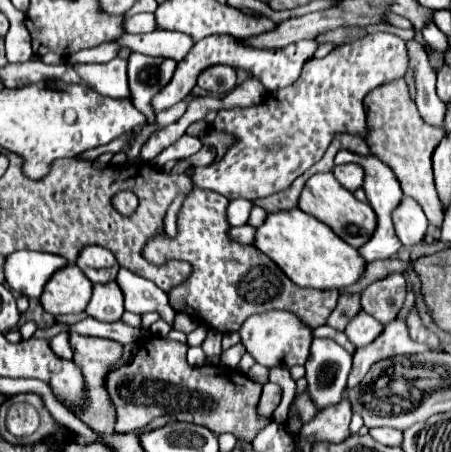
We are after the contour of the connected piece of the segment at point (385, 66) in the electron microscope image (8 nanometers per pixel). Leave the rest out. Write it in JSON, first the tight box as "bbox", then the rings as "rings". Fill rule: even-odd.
{"bbox":[192,32,408,200],"rings":[[[374,32],[356,42],[336,46],[324,58],[312,58],[304,64],[304,70],[296,84],[276,90],[268,94],[260,104],[248,108],[230,108],[218,110],[212,128],[216,132],[224,132],[236,138],[236,142],[226,150],[226,154],[218,162],[210,162],[202,168],[192,168],[192,180],[196,186],[204,190],[214,190],[228,200],[236,198],[262,198],[288,188],[300,174],[304,174],[312,164],[316,164],[324,152],[328,150],[330,142],[336,134],[354,134],[354,136],[368,136],[368,120],[364,112],[364,96],[374,90],[378,84],[386,84],[388,80],[404,76],[408,70],[408,54],[406,44],[402,38],[390,32]]]}

